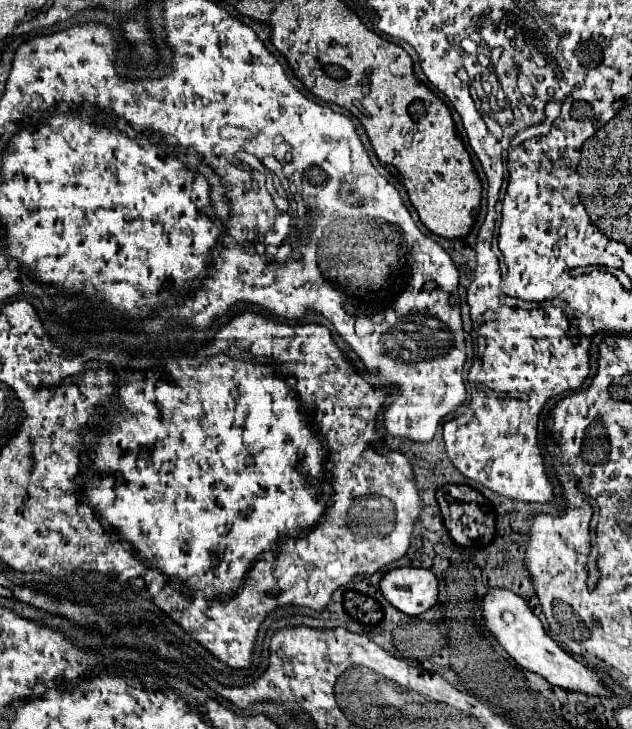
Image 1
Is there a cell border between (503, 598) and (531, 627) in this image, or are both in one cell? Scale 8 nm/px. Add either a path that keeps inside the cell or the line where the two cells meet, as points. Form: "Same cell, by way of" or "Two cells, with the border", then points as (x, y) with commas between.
Same cell, by way of (516, 611)

